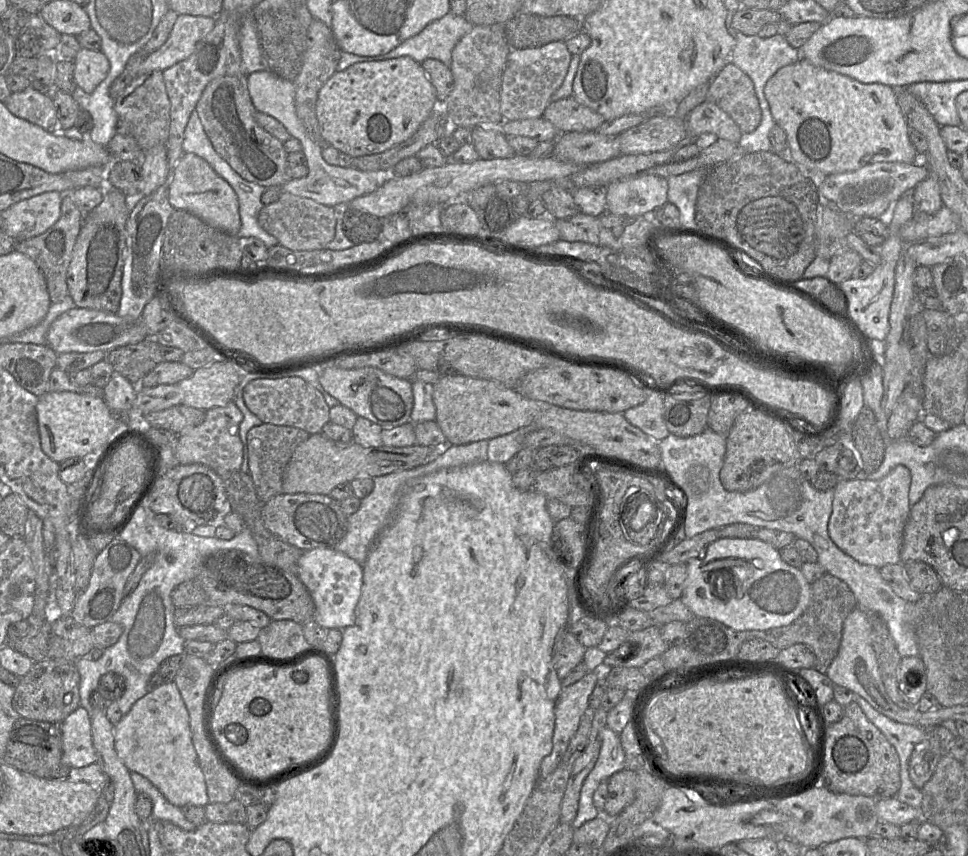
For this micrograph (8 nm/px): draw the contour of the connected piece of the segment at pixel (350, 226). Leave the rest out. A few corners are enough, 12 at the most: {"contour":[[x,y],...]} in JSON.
{"contour":[[344,212],[343,228],[356,245],[380,238],[382,219]]}

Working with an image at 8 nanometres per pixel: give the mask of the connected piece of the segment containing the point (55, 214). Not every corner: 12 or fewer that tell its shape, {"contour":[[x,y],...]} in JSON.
{"contour":[[44,192],[2,211],[18,242],[59,219],[62,193]]}

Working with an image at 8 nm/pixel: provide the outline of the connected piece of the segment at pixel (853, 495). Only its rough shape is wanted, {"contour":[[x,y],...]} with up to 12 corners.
{"contour":[[910,471],[840,479],[828,522],[860,564],[901,563]]}

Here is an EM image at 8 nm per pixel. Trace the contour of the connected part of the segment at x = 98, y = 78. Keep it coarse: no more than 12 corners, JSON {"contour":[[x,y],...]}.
{"contour":[[81,49],[73,60],[80,91],[91,94],[107,77],[102,51]]}

